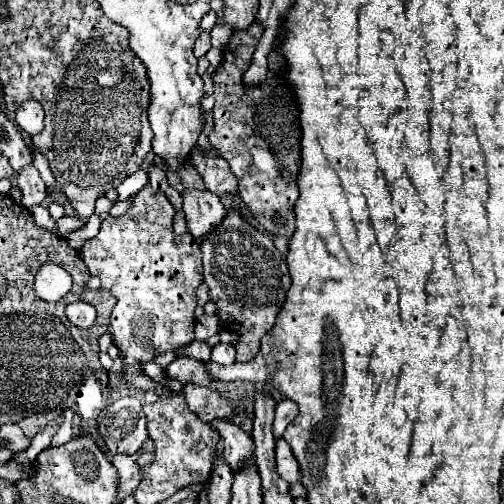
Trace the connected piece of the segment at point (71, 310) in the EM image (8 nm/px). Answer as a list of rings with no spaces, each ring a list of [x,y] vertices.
[[[77,301],[69,304],[66,307],[66,315],[80,329],[92,327],[92,321],[96,321],[96,317],[98,317],[96,307],[92,303],[86,303],[86,301]]]

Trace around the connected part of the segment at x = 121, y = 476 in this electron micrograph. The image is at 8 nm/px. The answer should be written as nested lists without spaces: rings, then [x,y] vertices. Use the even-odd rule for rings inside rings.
[[[116,455],[112,457],[112,463],[118,471],[118,501],[132,495],[134,489],[140,483],[140,467],[136,463],[136,455]]]

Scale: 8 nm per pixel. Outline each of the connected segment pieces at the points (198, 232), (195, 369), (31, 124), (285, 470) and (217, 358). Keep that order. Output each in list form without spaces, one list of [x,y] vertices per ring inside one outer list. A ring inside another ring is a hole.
[[[186,189],[182,201],[188,231],[194,239],[202,239],[204,235],[208,235],[226,215],[220,197],[216,197],[208,189]]]
[[[178,357],[164,369],[164,373],[166,373],[168,381],[178,381],[182,385],[188,385],[188,383],[210,385],[210,381],[212,381],[208,371],[204,369],[204,363],[190,359],[190,357]]]
[[[28,99],[16,109],[14,121],[16,121],[20,131],[24,131],[24,133],[28,133],[32,137],[32,135],[40,133],[42,127],[44,127],[44,109],[42,109],[42,105],[38,101]]]
[[[284,439],[276,441],[276,469],[278,469],[278,475],[288,483],[296,483],[300,479],[298,463],[292,455],[290,445]]]
[[[216,345],[216,347],[212,347],[210,359],[220,365],[232,365],[234,363],[234,347],[232,345]]]

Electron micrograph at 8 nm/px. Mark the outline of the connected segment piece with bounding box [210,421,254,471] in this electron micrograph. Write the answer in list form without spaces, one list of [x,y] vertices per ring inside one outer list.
[[[210,421],[210,423],[212,423],[212,429],[218,429],[220,433],[220,441],[222,441],[220,447],[232,471],[238,469],[242,463],[246,463],[248,459],[252,459],[254,441],[240,425],[236,425],[234,421]]]

